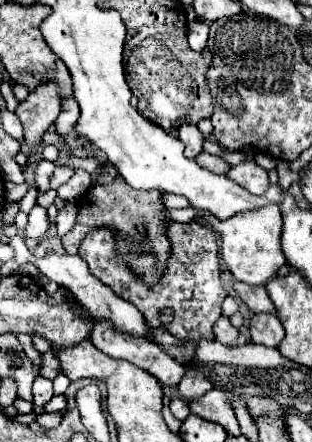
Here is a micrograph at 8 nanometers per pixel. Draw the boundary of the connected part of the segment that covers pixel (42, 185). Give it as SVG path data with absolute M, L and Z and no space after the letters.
M41 160L39 166L35 168L35 184L37 184L39 192L49 190L49 178L53 174L53 168L55 168L55 162L51 162L51 160Z

